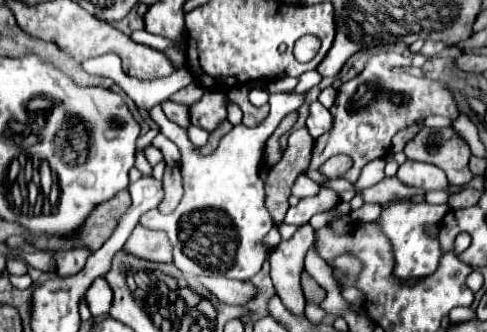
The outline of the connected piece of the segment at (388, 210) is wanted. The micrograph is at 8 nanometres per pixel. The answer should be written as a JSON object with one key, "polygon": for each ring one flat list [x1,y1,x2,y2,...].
{"polygon":[[409,200,389,204,383,208,383,212,379,216,379,224,383,226,383,232,387,234,387,238,393,244,393,254,395,254,395,262,397,262,397,266,395,266,397,278,423,278,423,276,433,274,433,270,437,270,439,258,441,258,439,240,429,238,425,234,425,224,439,224,447,210,449,210,447,204,431,206,427,202,415,204]]}

